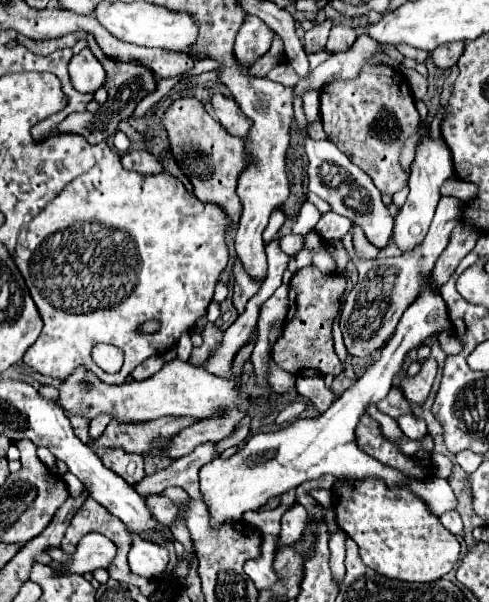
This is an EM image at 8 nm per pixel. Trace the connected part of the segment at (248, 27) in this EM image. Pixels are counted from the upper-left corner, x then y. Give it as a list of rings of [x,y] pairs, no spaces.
[[[246,16],[234,42],[234,56],[244,66],[254,64],[270,48],[274,32],[256,16]]]

